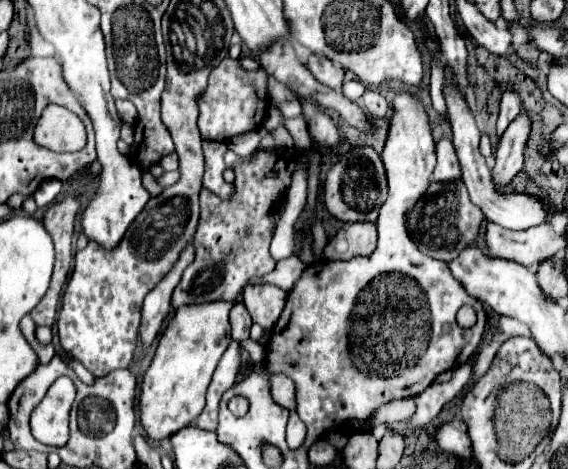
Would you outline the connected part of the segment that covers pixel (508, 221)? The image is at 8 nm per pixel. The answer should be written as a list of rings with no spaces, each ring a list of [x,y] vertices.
[[[443,64],[443,72],[445,72],[445,84],[443,84],[443,96],[445,96],[445,104],[447,104],[447,114],[449,114],[449,124],[451,124],[451,132],[453,132],[453,148],[457,152],[459,164],[461,164],[461,178],[469,190],[471,202],[475,202],[483,214],[487,216],[487,220],[509,228],[509,230],[527,230],[531,226],[539,226],[547,220],[545,216],[545,204],[535,198],[535,196],[527,196],[527,194],[511,194],[511,196],[503,196],[493,188],[491,176],[489,172],[483,172],[483,156],[479,154],[479,128],[475,122],[475,114],[471,104],[467,102],[467,98],[463,96],[463,92],[459,90],[453,72],[449,70],[447,64]]]

